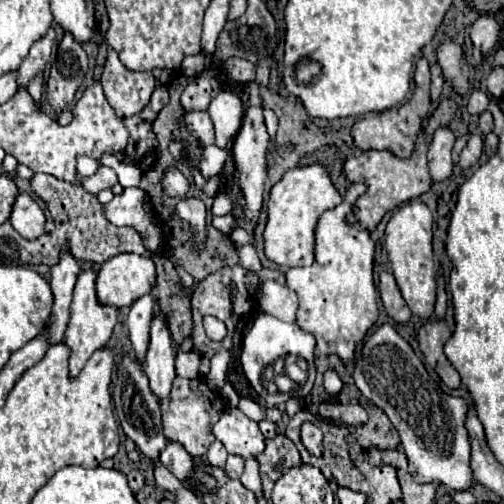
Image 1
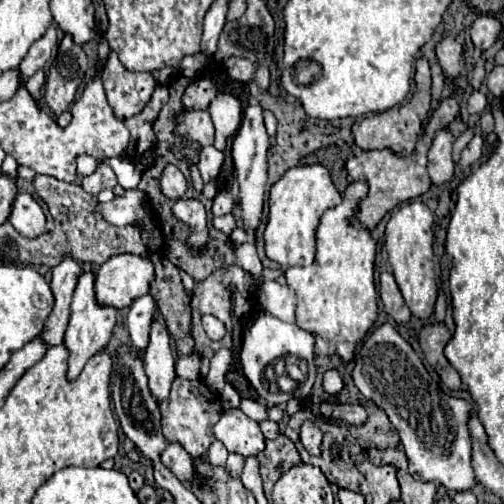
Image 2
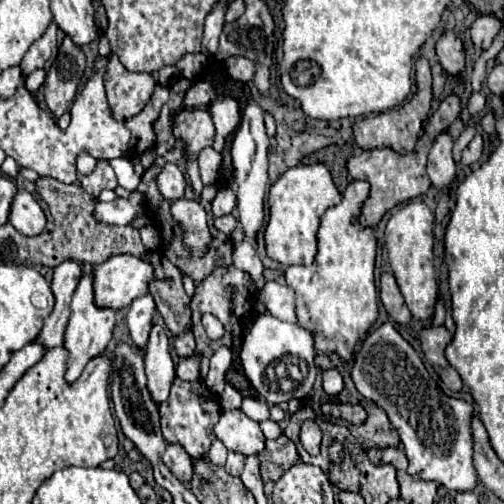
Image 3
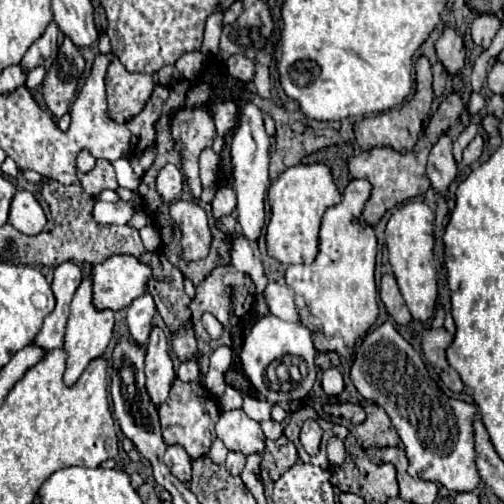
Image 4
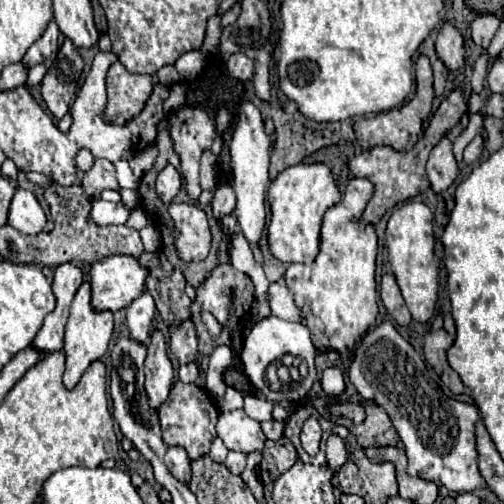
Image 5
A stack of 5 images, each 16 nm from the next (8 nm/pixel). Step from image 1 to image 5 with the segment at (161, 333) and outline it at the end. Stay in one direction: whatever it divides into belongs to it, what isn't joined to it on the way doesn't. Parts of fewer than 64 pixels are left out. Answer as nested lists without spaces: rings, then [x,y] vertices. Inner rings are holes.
[[[156,330],[150,338],[144,372],[146,372],[144,388],[146,388],[148,404],[152,404],[152,408],[158,408],[168,398],[168,392],[172,388],[172,378],[174,378],[172,360],[166,352],[166,340],[160,330]]]

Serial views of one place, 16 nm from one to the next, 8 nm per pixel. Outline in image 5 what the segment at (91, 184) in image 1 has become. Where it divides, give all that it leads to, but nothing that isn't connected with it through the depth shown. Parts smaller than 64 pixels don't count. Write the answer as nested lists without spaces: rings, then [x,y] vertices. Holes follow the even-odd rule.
[[[96,158],[94,166],[82,178],[82,188],[92,198],[98,198],[102,194],[102,190],[106,190],[106,188],[118,190],[118,180],[116,180],[114,164],[108,162],[108,160]]]

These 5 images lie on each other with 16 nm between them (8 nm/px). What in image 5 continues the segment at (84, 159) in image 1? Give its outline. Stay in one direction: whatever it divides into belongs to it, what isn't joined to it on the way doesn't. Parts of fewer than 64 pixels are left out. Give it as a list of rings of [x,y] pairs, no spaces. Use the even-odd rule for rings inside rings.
[[[82,148],[82,150],[78,152],[78,156],[76,156],[76,166],[78,166],[78,170],[82,170],[82,172],[90,170],[92,162],[94,162],[92,152],[88,152],[88,148]]]

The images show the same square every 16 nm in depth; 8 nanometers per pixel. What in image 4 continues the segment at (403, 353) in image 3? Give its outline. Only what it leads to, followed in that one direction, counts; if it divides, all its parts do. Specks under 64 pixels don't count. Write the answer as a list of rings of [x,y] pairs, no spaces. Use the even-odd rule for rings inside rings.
[[[388,320],[368,332],[362,340],[354,354],[350,380],[366,400],[380,404],[390,416],[404,444],[410,476],[432,480],[446,486],[450,492],[472,492],[484,484],[476,468],[474,450],[476,408],[468,402],[442,400],[442,392],[438,392],[438,384],[430,378],[420,354]]]

